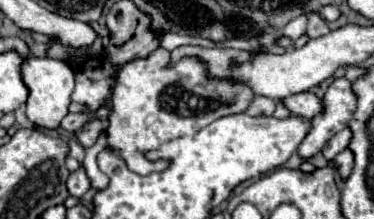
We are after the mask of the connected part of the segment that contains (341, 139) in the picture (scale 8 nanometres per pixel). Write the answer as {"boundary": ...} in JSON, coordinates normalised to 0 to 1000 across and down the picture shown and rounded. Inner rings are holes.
{"boundary":[[[920,584],[920,594],[898,603],[898,612],[877,639],[877,658],[866,667],[861,703],[866,703],[877,731],[888,731],[909,685],[920,685],[920,676],[936,658],[936,639],[941,639],[941,594],[936,594],[936,584]]]}

